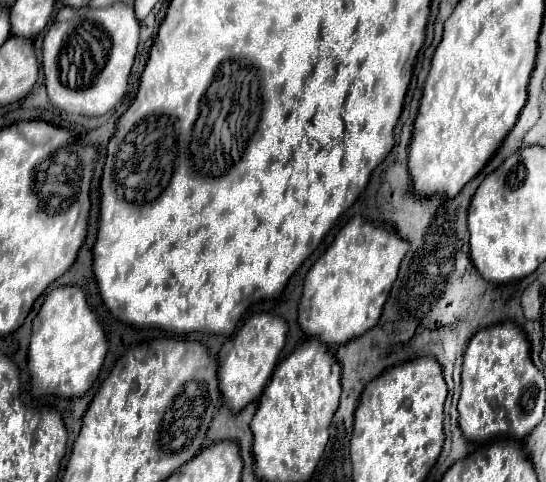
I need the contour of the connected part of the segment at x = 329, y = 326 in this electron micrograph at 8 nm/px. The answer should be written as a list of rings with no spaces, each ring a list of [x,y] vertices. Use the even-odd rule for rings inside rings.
[[[359,218],[345,224],[329,250],[305,276],[303,296],[299,302],[301,330],[331,348],[371,330],[381,318],[383,304],[407,250],[409,244],[405,240],[381,226],[363,220],[359,222]]]

